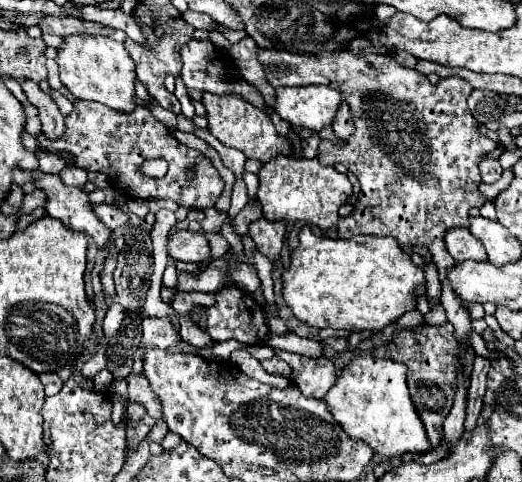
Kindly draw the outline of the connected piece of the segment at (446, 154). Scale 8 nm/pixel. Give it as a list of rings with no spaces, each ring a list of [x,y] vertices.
[[[261,49],[259,51],[259,61],[265,67],[267,81],[273,87],[285,87],[285,85],[327,85],[333,89],[339,89],[343,99],[351,105],[353,111],[353,121],[355,121],[355,133],[347,141],[345,147],[323,147],[319,159],[327,161],[325,165],[333,163],[343,163],[351,173],[357,175],[361,191],[357,195],[355,203],[355,213],[347,219],[339,221],[339,237],[349,237],[349,235],[391,235],[399,241],[399,245],[409,245],[409,243],[419,243],[429,249],[433,255],[433,263],[437,265],[439,271],[439,281],[443,287],[441,295],[441,305],[447,311],[447,319],[455,327],[455,339],[459,341],[459,349],[455,355],[457,361],[457,381],[459,387],[455,391],[453,407],[451,413],[447,415],[443,423],[443,443],[453,449],[459,441],[459,437],[465,431],[465,409],[467,409],[467,377],[465,377],[465,365],[463,357],[467,349],[471,349],[469,335],[473,331],[471,327],[471,315],[469,309],[463,305],[463,301],[455,295],[447,273],[455,265],[455,259],[447,253],[445,249],[445,233],[449,227],[469,227],[469,209],[473,207],[483,207],[485,197],[479,191],[479,161],[485,153],[495,151],[499,145],[481,135],[477,129],[477,121],[471,115],[467,107],[467,97],[473,91],[467,81],[459,77],[447,77],[441,79],[437,85],[431,85],[429,79],[421,73],[415,73],[409,67],[399,65],[393,57],[383,55],[383,53],[371,53],[371,55],[353,55],[349,51],[321,51],[321,53],[287,53],[281,49]]]

